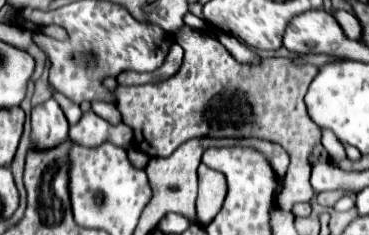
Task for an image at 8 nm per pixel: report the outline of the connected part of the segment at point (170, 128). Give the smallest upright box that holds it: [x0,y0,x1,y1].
[111,26,321,210]

